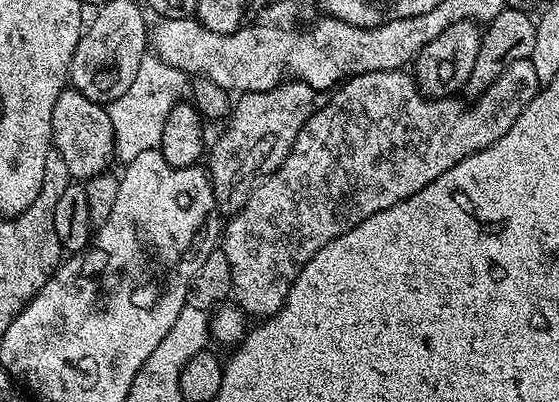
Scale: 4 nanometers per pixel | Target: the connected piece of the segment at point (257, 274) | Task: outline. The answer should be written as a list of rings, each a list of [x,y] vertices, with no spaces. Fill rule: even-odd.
[[[530,59],[513,61],[513,65],[509,65],[509,69],[505,69],[505,73],[501,73],[501,77],[497,77],[497,81],[493,81],[493,85],[489,85],[489,89],[485,89],[468,107],[459,97],[427,98],[414,78],[403,69],[350,76],[334,92],[336,95],[316,109],[309,121],[305,121],[301,133],[297,133],[293,149],[281,166],[256,186],[239,212],[226,220],[221,250],[225,257],[229,257],[231,289],[239,310],[248,316],[259,315],[255,317],[270,317],[278,313],[303,266],[322,247],[329,245],[329,241],[341,237],[341,233],[349,233],[349,229],[361,225],[361,221],[373,217],[373,213],[389,209],[405,197],[425,189],[429,181],[437,181],[437,177],[453,169],[457,161],[492,147],[509,133],[513,121],[521,117],[525,105],[533,101],[540,89]]]

